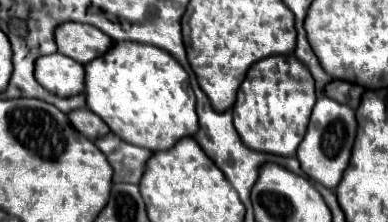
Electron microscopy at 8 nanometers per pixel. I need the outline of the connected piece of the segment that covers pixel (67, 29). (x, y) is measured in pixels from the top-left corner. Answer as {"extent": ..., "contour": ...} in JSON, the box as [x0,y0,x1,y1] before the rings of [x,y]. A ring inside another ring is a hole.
{"extent":[55,22,111,64],"contour":[[[67,22],[55,28],[55,44],[61,54],[73,58],[79,64],[87,64],[91,58],[103,54],[111,46],[111,38],[91,24]]]}

